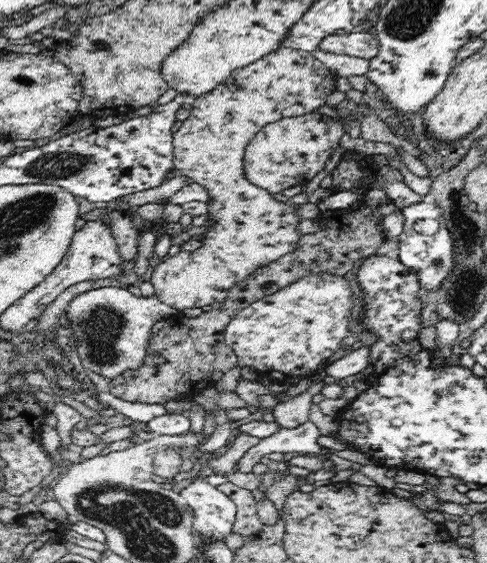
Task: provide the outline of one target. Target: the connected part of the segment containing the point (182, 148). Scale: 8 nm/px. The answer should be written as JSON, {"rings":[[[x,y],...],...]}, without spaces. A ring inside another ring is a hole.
{"rings":[[[281,47],[249,66],[235,69],[222,84],[195,98],[189,110],[190,116],[182,121],[178,131],[173,134],[173,166],[208,191],[210,202],[207,202],[207,215],[213,225],[203,234],[204,237],[200,240],[202,246],[190,252],[182,250],[159,262],[154,268],[150,281],[156,297],[164,304],[182,311],[186,308],[202,308],[214,302],[223,302],[234,284],[246,280],[260,266],[266,266],[298,248],[302,236],[298,231],[298,224],[301,221],[296,213],[298,205],[278,202],[270,192],[246,179],[245,148],[256,133],[267,124],[283,118],[312,113],[324,105],[326,98],[336,90],[337,77],[337,74],[320,60],[314,59],[312,52]]]}

